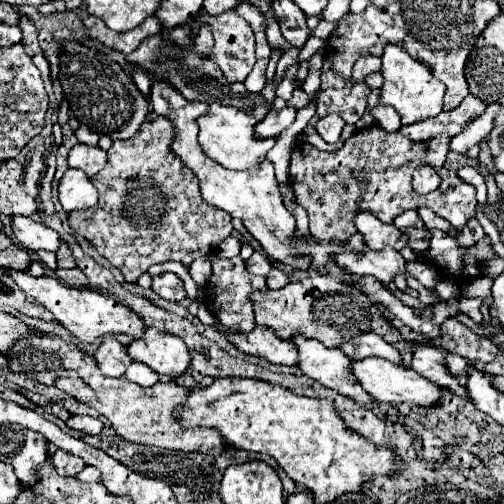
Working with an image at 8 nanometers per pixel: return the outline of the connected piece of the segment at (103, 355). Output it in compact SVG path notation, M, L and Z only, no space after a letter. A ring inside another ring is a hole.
M105 336L103 344L95 352L95 360L105 376L111 378L121 378L125 376L127 366L133 362L127 354L127 348L115 338L115 336Z

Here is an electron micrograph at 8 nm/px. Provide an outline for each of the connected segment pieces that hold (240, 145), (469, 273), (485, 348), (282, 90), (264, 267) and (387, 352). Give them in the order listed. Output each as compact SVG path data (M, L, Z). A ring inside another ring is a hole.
M159 32L159 34L145 38L145 42L141 42L141 46L133 54L129 54L125 60L141 68L153 80L167 82L191 102L213 100L209 102L207 112L197 118L197 126L199 126L201 148L217 164L229 170L251 170L275 146L277 142L275 138L257 140L253 134L255 126L265 118L271 106L267 106L259 94L247 92L243 84L227 82L221 70L217 70L217 66L209 58L201 58L201 54L193 52L191 48L189 50L179 48L175 42L165 38L163 32Z
M431 230L429 250L415 252L415 256L427 262L433 262L441 278L463 288L467 282L481 276L481 266L487 260L495 258L495 250L491 246L489 236L483 236L473 246L465 248L465 246L459 246L457 240L447 236L445 232Z
M447 318L441 324L441 334L427 342L451 354L457 354L457 356L463 356L475 362L483 362L483 364L495 358L495 344L489 338L477 336L467 326L457 322L455 318Z
M295 64L287 68L285 80L283 80L283 82L277 86L277 92L275 92L279 98L283 98L283 100L287 100L287 102L291 100L291 94L293 94L293 90L295 90L295 86L293 86L293 80L291 80L291 78L293 78L293 74L295 74L295 70L297 70L297 66L295 66Z
M253 252L253 256L245 262L245 266L251 274L259 274L259 276L267 276L269 270L273 268L273 264L261 252Z
M375 332L359 334L355 340L349 340L349 342L341 344L341 350L351 360L363 360L367 356L379 356L379 358L385 358L393 364L401 364L399 352L391 344L387 344L381 336L377 336Z

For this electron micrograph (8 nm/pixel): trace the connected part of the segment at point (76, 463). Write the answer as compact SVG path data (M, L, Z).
M55 450L55 454L51 456L51 462L61 476L75 476L85 468L85 462L81 458L73 454L65 454L65 450Z

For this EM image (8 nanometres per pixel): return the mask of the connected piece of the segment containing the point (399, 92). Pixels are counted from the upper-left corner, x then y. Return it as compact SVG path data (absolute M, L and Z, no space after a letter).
M395 44L385 46L383 54L383 66L381 74L385 78L381 90L381 104L383 106L393 106L397 114L401 116L403 124L413 124L423 118L433 118L441 114L443 106L443 94L445 94L445 84L439 82L421 62L413 60L405 50L401 50Z

